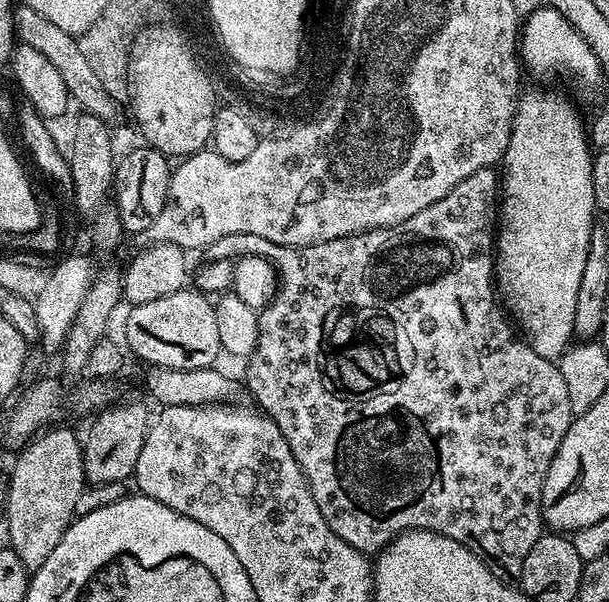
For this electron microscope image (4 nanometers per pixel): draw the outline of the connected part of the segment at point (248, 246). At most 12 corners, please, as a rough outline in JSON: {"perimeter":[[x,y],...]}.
{"perimeter":[[494,169],[261,252],[247,386],[325,524],[518,579],[569,388]]}

